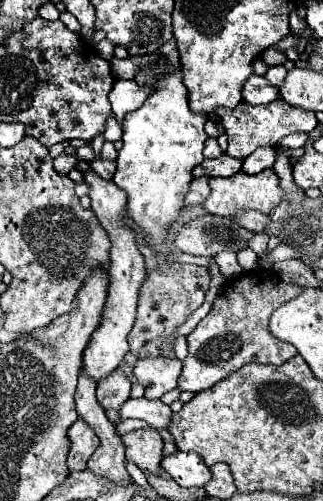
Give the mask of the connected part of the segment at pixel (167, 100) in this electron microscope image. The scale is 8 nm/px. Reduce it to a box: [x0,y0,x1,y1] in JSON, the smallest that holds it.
[113,72,207,256]

